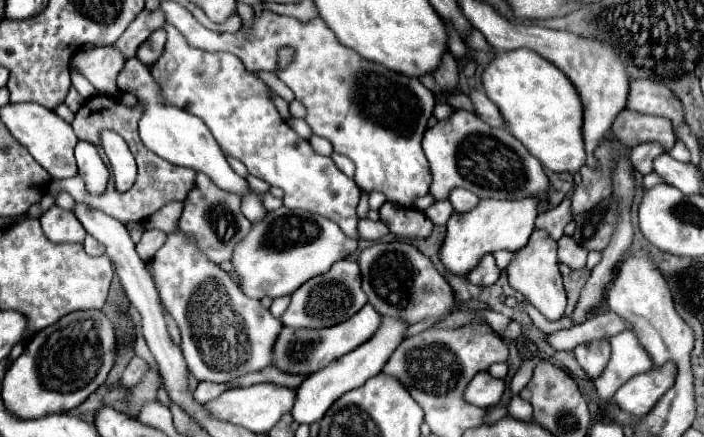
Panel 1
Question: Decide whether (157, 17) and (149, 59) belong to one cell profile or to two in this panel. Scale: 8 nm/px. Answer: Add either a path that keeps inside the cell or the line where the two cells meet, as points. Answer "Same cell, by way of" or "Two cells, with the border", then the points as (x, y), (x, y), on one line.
Two cells, with the border (136, 57), (137, 48), (155, 30), (164, 29)

